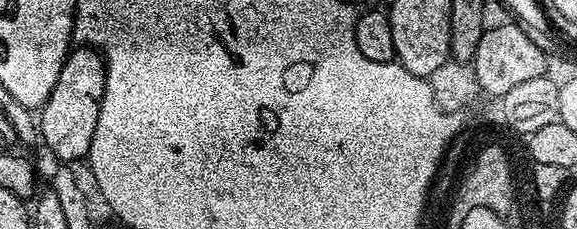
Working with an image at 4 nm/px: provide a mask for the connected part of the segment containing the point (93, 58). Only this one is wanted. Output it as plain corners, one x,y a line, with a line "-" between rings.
85,45
75,46
66,56
60,77
56,77
56,86
52,88
52,93
48,93
48,101
44,101
36,115
37,134
42,134
43,141
50,149
49,154
55,160
74,165
89,156
105,88
106,65
103,56

